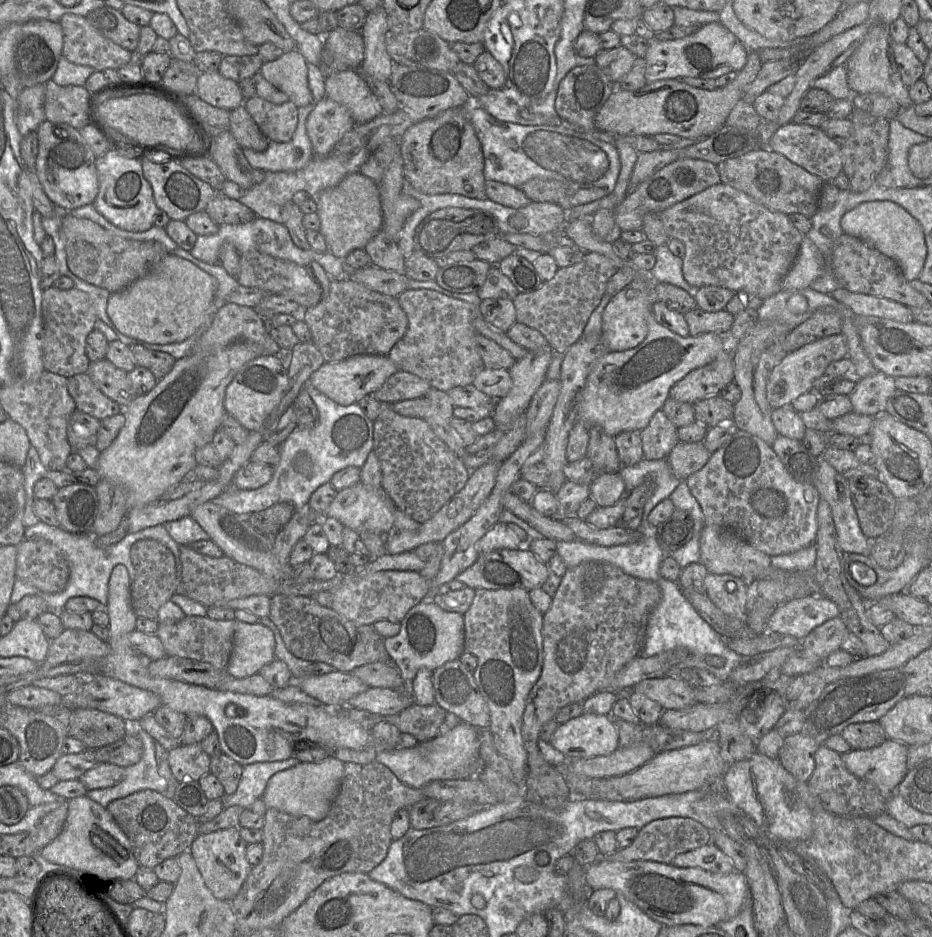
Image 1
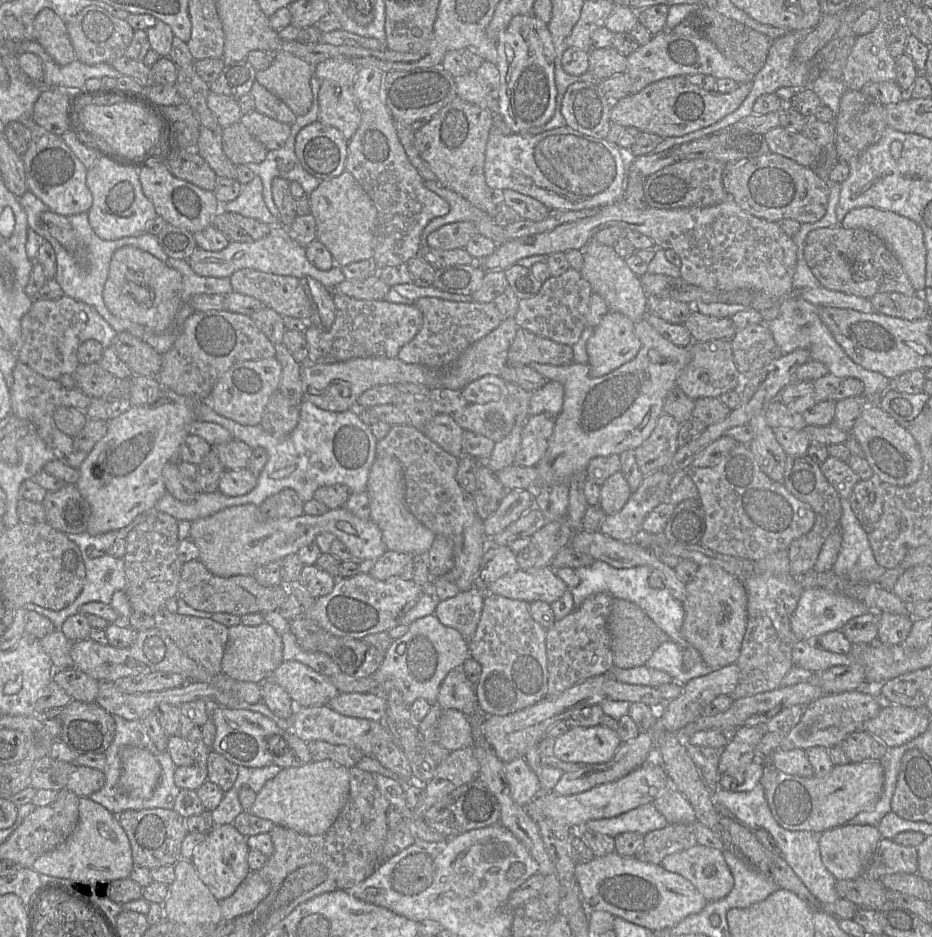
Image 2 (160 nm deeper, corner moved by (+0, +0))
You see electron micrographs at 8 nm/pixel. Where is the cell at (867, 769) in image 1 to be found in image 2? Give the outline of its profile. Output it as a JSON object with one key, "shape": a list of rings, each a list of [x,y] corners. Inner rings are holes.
{"shape":[[[882,761],[849,762],[834,765],[824,777],[800,777],[786,774],[766,763],[760,780],[774,819],[791,831],[819,833],[847,824],[860,812],[867,810],[881,796],[884,786]]]}

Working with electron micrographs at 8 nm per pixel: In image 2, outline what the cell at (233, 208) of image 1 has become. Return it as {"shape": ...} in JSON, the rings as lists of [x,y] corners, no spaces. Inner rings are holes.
{"shape":[[[220,210],[216,214],[213,220],[213,226],[229,242],[255,242],[265,237],[270,231],[270,226],[259,220],[224,210]]]}

